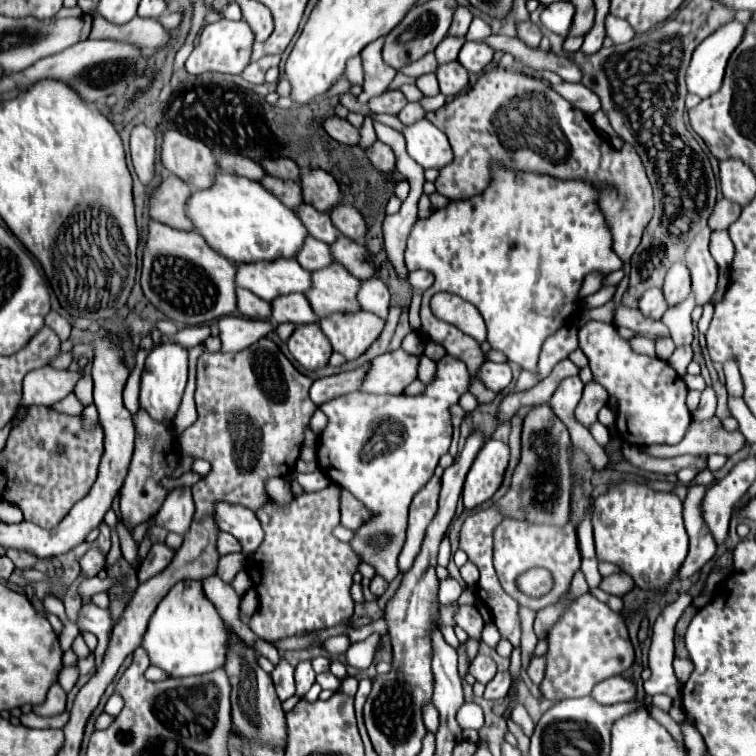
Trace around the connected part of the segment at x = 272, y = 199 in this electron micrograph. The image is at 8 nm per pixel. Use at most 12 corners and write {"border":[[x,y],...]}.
{"border":[[228,172],[188,216],[238,264],[296,258],[308,230],[260,182]]}

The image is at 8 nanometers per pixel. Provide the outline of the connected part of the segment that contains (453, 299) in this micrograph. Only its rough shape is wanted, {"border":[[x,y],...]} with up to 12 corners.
{"border":[[446,292],[432,312],[474,340],[486,340],[476,306]]}

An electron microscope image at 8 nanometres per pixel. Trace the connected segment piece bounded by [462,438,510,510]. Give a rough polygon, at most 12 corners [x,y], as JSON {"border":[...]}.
{"border":[[488,440],[462,490],[466,510],[490,500],[508,466],[508,444]]}

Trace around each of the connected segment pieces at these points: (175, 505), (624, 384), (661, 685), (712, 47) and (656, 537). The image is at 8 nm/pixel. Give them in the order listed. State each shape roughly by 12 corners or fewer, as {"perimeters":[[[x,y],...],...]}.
{"perimeters":[[[176,488],[148,522],[184,536],[194,508],[190,488]],[[614,324],[578,340],[620,400],[616,432],[644,448],[678,444],[688,388],[668,362],[634,352]],[[688,594],[664,608],[652,628],[646,694],[680,696],[674,626]],[[728,22],[696,48],[688,92],[710,98],[744,24]],[[638,480],[594,498],[598,558],[644,590],[688,554],[682,500]]]}

